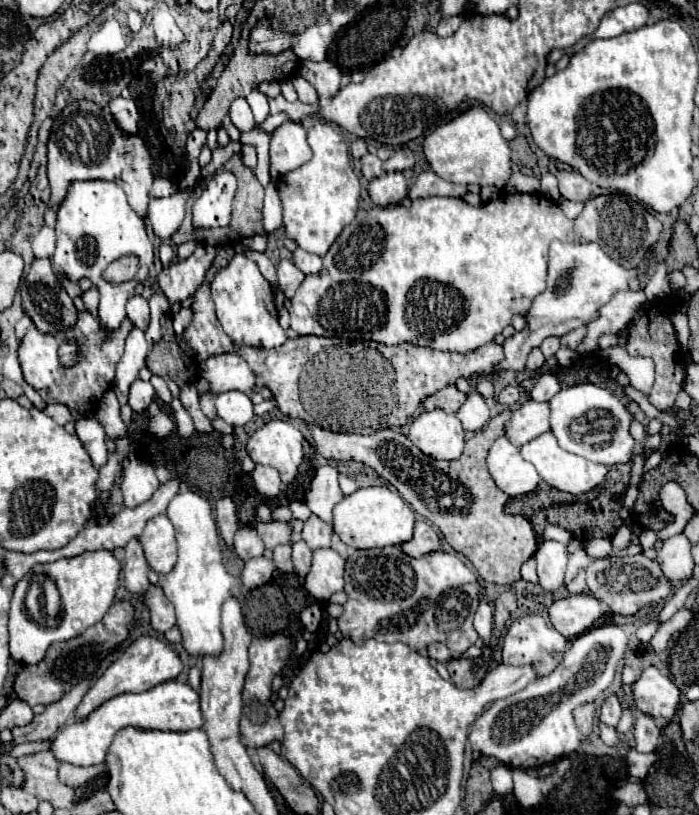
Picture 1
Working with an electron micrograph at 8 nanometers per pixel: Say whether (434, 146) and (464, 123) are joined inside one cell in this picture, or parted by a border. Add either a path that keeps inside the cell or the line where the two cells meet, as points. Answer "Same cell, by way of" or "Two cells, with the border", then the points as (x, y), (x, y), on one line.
Same cell, by way of (435, 136)

